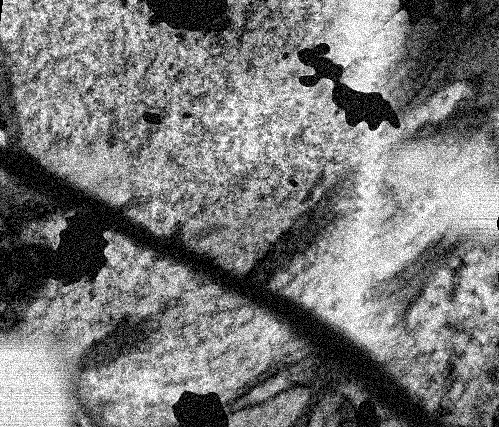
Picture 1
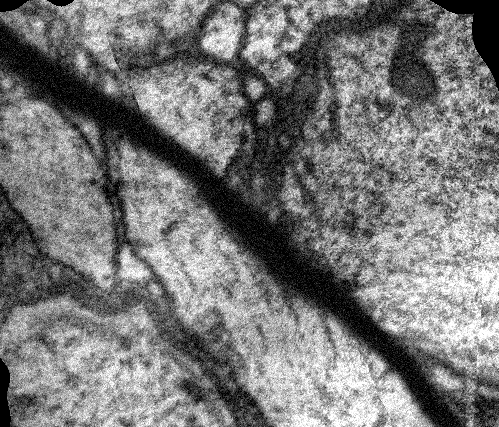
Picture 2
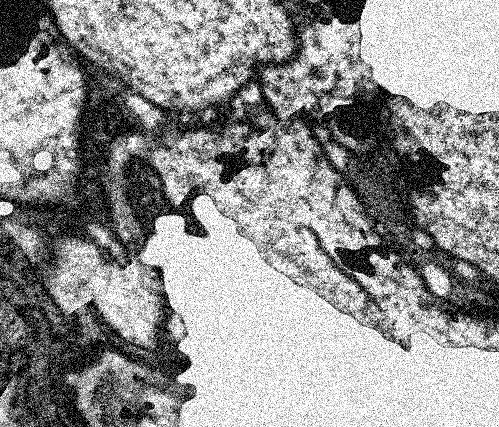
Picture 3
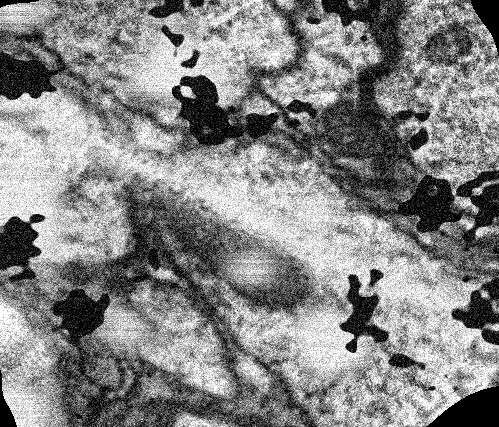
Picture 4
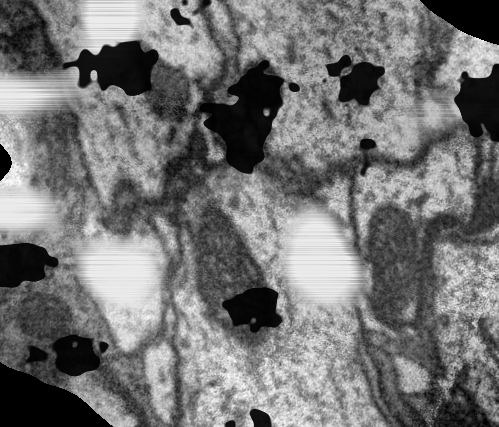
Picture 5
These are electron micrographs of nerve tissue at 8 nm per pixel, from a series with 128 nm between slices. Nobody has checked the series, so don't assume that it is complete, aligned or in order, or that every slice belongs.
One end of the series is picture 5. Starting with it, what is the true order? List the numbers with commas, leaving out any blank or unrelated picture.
5, 4, 3, 2, 1

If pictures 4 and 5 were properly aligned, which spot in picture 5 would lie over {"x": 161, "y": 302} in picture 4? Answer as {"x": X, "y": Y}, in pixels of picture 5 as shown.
{"x": 121, "y": 211}

